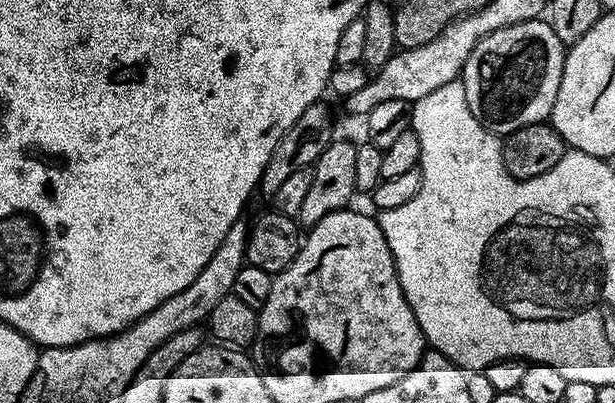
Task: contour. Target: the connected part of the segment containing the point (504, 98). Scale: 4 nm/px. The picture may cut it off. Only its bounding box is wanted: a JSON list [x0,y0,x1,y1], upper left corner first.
[462,18,566,134]

